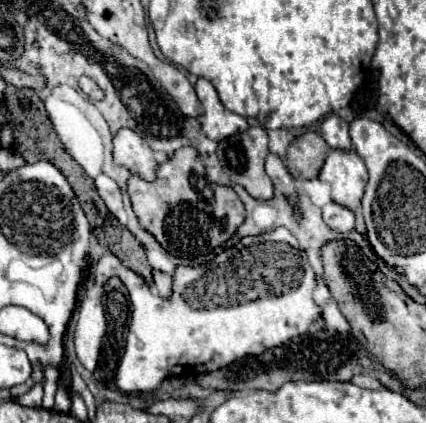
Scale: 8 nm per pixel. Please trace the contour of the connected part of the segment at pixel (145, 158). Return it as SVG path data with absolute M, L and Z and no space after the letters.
M118 130L114 136L114 162L148 182L156 178L158 162L154 152L134 130Z

